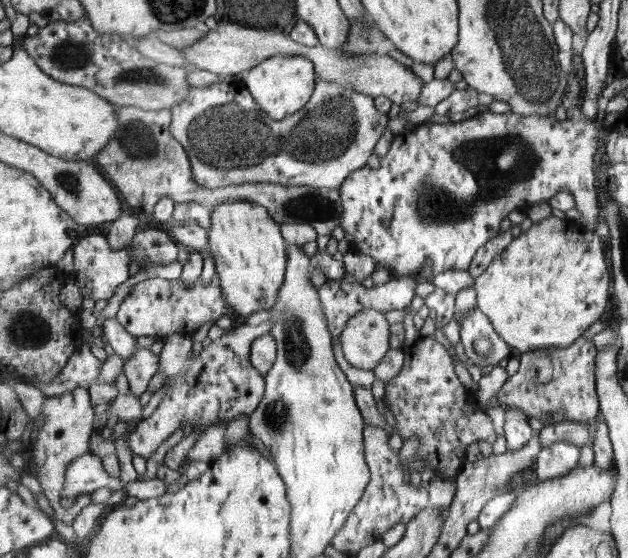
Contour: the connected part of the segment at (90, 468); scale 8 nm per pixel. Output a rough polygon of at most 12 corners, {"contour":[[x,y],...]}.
{"contour":[[92,453],[69,463],[61,497],[66,508],[82,494],[123,483]]}

